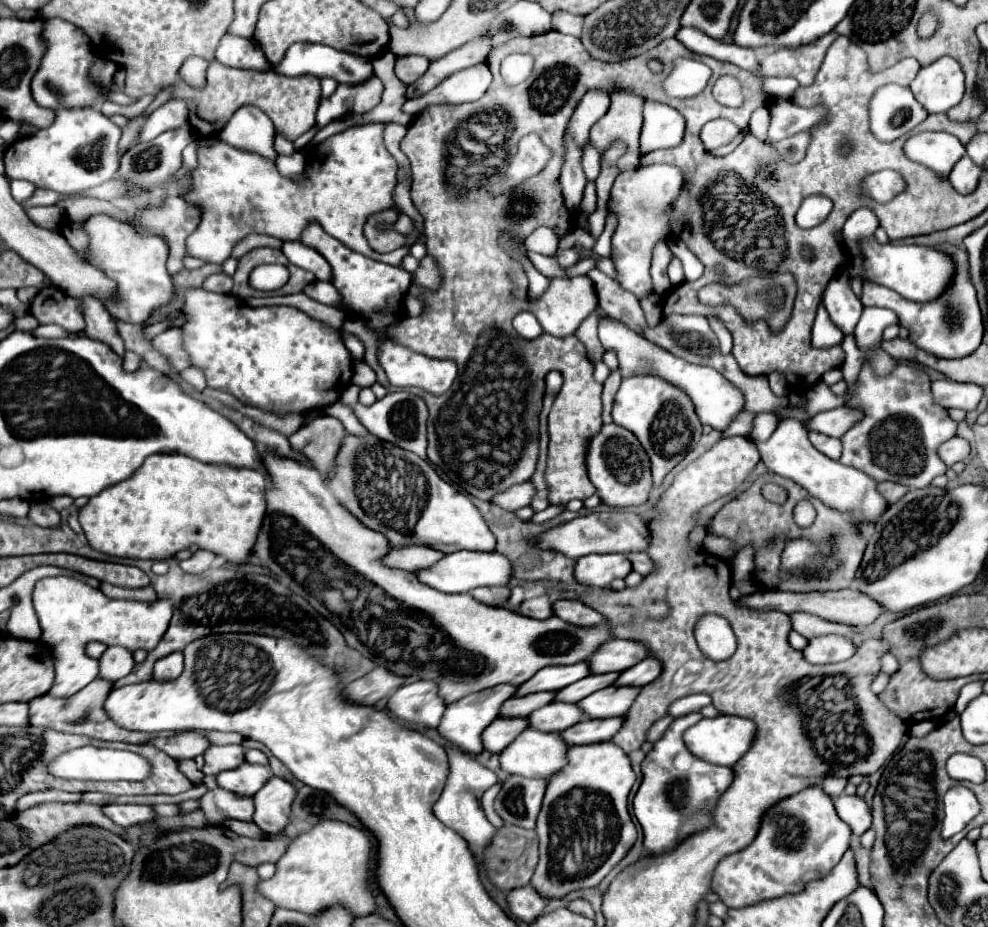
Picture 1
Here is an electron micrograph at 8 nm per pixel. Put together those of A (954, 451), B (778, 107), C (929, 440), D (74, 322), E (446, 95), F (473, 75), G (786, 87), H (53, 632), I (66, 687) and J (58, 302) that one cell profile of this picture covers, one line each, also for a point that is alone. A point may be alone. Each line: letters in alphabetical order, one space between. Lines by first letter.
A
B
C
D J
E F
G
H I

